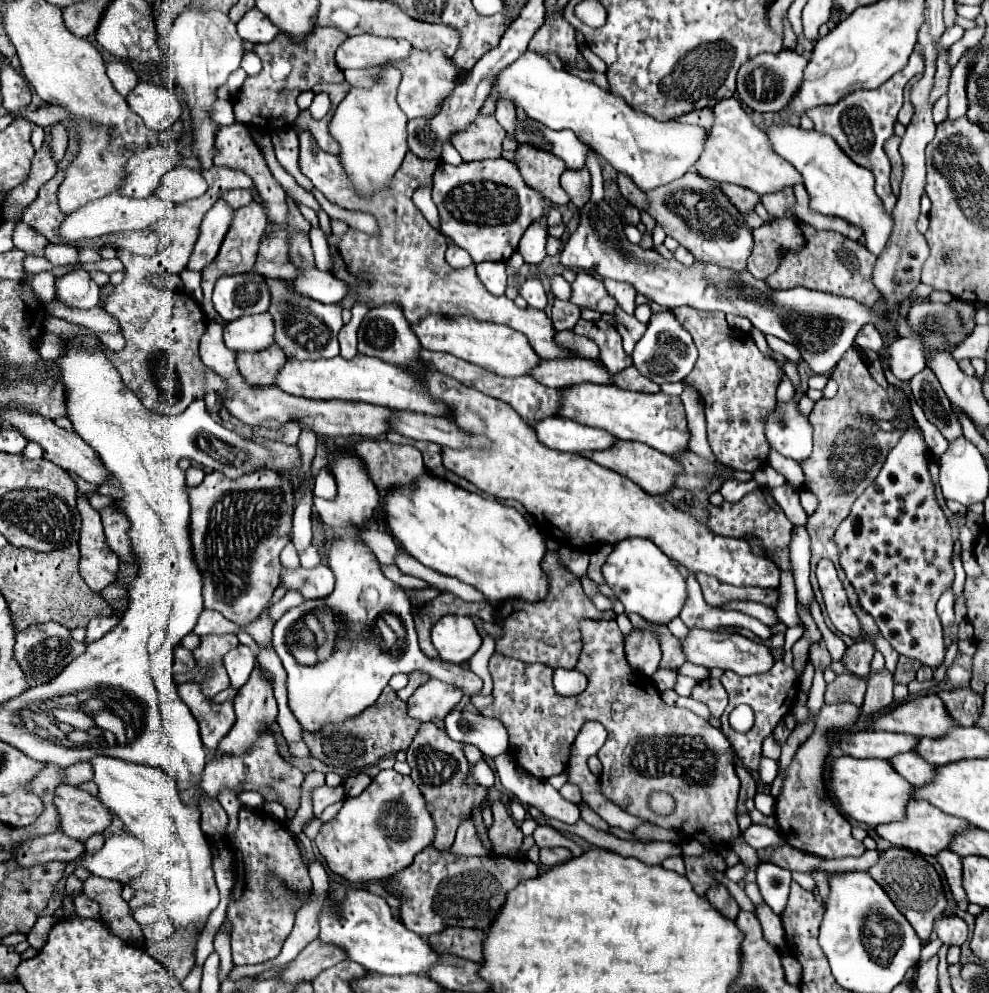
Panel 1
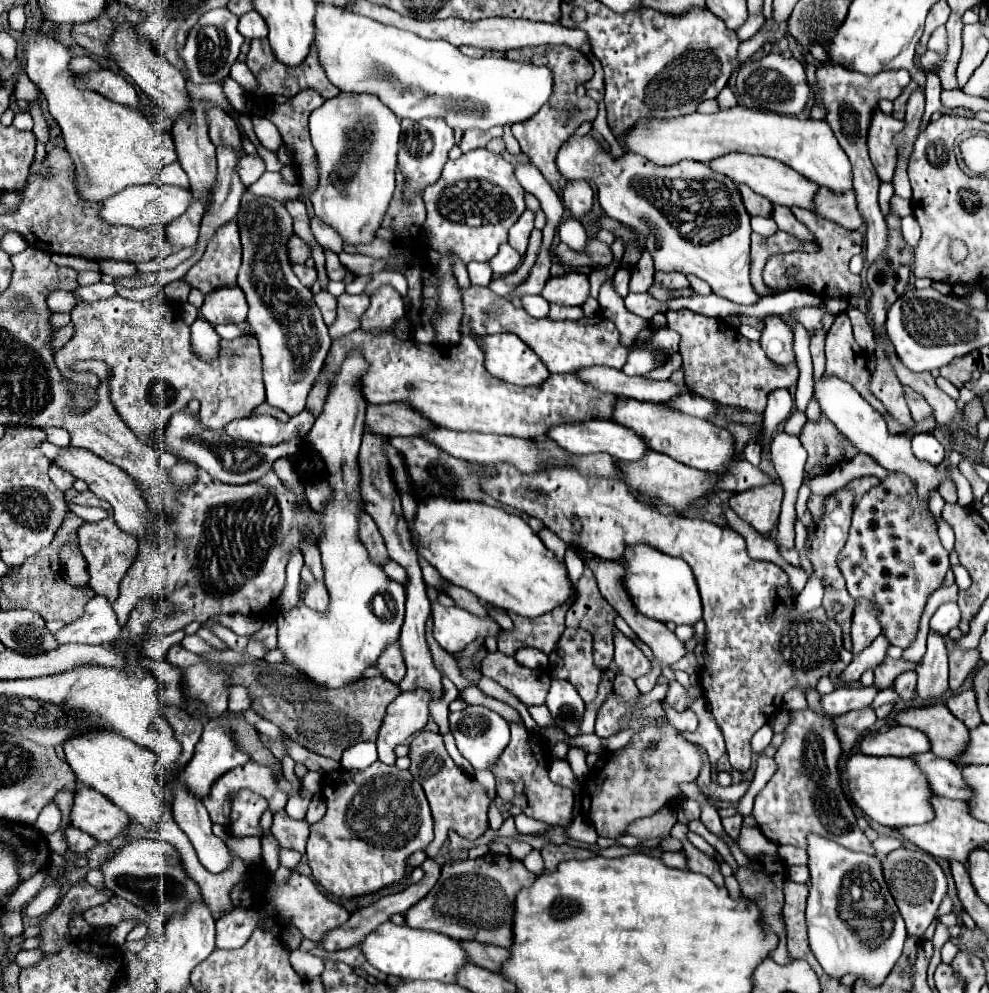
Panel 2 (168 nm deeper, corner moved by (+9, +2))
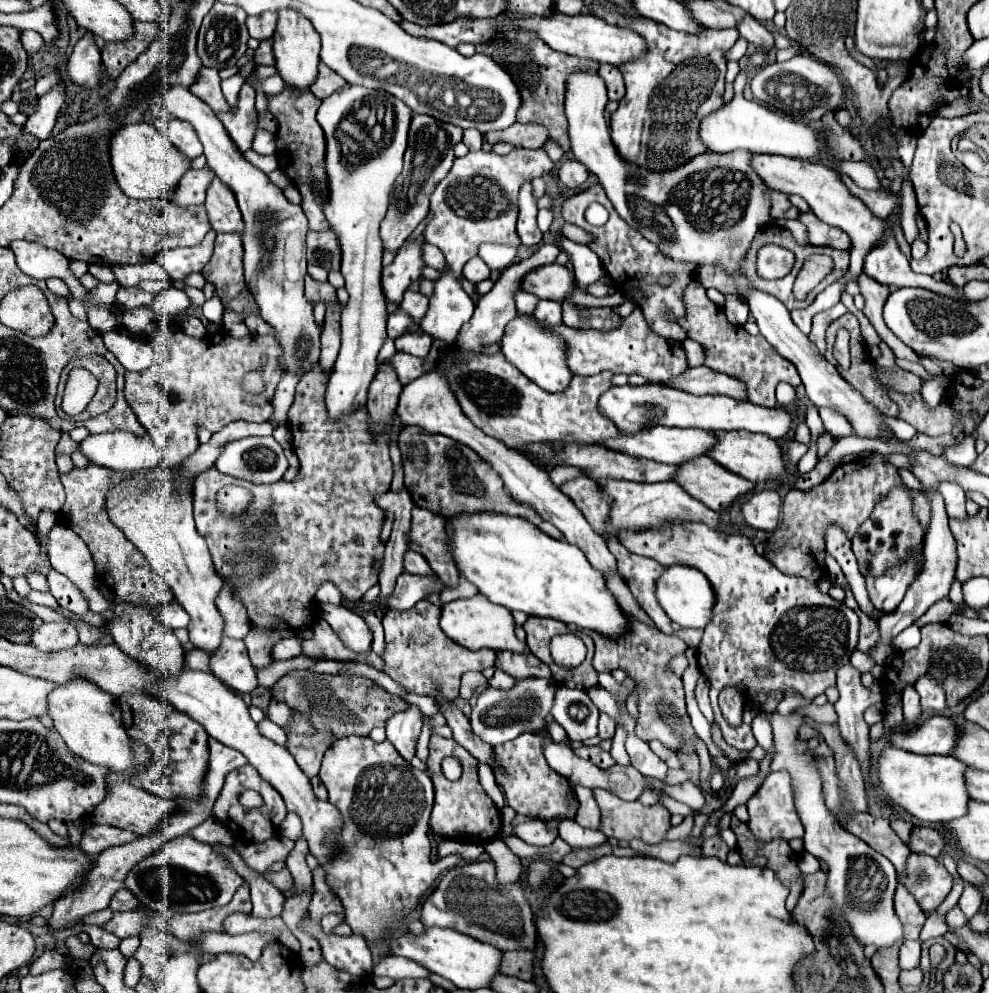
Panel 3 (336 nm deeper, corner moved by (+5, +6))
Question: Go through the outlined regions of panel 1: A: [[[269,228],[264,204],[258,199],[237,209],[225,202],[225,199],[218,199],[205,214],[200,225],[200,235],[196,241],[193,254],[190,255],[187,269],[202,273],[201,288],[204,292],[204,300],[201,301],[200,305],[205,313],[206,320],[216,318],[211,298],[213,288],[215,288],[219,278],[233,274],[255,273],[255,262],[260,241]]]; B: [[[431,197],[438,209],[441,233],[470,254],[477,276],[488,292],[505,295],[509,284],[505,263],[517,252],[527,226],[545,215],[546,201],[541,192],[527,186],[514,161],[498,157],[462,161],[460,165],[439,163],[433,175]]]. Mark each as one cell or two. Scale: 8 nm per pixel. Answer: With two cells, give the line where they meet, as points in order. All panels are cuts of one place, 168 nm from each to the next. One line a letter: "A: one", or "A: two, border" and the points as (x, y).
A: two, border (235, 209), (219, 250), (213, 260), (201, 271)
B: two, border (504, 263), (500, 260), (485, 260), (474, 264)

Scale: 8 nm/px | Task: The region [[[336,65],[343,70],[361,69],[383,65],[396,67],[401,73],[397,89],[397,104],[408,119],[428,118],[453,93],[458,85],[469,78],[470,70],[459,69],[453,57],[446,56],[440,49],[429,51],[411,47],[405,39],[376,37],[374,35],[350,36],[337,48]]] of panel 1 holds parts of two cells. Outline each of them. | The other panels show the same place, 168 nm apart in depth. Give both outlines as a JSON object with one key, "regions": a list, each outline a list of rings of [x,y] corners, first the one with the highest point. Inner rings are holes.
{"regions":[[[[374,35],[350,36],[337,48],[336,65],[343,70],[361,69],[383,65],[407,57],[411,44],[405,39],[376,37]]],[[[411,47],[407,57],[389,61],[386,66],[396,67],[401,73],[397,89],[397,104],[408,119],[428,118],[453,93],[458,85],[469,78],[470,70],[459,69],[453,57],[446,56],[440,49],[429,51]]]]}

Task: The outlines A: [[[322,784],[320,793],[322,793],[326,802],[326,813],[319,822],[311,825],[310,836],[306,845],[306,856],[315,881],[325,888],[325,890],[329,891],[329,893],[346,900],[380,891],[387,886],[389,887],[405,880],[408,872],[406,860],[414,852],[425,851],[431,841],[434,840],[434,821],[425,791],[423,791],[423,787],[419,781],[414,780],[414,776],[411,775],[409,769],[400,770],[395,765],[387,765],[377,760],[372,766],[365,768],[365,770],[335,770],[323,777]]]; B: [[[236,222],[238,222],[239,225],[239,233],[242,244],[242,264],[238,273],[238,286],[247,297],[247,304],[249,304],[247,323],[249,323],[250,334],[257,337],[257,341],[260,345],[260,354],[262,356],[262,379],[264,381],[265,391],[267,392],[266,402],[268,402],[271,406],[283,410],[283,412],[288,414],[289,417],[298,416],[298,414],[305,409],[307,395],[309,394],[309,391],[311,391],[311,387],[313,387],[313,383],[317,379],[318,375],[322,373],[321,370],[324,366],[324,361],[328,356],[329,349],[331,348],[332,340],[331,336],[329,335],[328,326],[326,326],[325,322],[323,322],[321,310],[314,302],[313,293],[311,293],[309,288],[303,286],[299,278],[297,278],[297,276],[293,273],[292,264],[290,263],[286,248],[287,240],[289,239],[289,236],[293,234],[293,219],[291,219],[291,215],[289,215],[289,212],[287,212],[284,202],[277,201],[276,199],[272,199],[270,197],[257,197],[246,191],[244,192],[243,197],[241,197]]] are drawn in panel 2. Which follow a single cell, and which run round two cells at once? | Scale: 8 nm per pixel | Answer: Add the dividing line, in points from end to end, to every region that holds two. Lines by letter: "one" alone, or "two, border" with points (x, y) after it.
A: one
B: one

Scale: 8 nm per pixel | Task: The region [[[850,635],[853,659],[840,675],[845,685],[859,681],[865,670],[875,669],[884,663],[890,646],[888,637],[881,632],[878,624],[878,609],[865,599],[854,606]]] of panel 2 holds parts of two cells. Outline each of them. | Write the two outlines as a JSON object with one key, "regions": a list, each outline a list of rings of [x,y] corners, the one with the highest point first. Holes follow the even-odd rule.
{"regions":[[[[862,599],[854,606],[854,614],[851,623],[851,653],[853,657],[863,652],[865,648],[883,633],[881,625],[878,624],[878,609]]],[[[884,634],[878,636],[875,641],[865,648],[859,655],[853,657],[850,664],[846,666],[840,675],[842,683],[845,685],[859,681],[862,674],[870,669],[875,669],[879,664],[884,663],[884,658],[887,657],[887,649],[890,646],[888,637]]]]}

